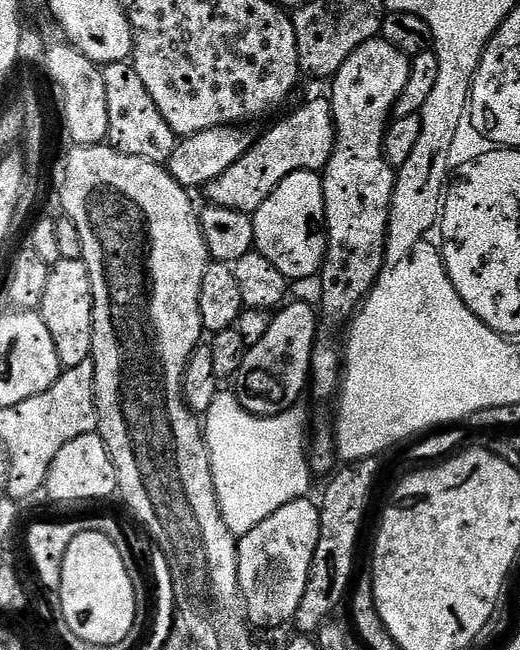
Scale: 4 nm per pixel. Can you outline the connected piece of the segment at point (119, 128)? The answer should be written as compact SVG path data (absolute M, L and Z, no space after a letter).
M125 62L105 64L102 71L106 86L107 143L127 156L167 165L176 149L178 137L174 130L170 130L166 118L162 118L158 106L154 106L154 98L150 98L150 90L146 90L142 78L138 78L138 70Z

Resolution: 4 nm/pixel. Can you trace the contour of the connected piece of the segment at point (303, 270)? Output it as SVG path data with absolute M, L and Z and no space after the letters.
M295 172L286 178L258 206L252 216L254 248L274 262L289 282L308 280L324 266L328 234L324 223L324 182L320 172Z

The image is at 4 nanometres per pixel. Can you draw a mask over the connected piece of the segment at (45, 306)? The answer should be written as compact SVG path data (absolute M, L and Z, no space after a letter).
M61 258L51 265L46 294L39 306L46 330L54 334L54 350L58 350L61 369L82 366L92 355L92 283L83 259Z

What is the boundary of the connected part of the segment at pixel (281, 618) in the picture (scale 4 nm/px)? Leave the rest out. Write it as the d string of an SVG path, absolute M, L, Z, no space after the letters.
M305 498L282 506L282 510L270 514L266 522L254 526L250 534L239 537L236 561L238 562L240 598L244 601L245 617L253 629L276 628L287 620L289 623L295 617L298 606L302 602L314 550L320 544L320 509L310 501L311 499Z

